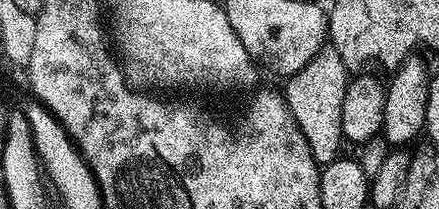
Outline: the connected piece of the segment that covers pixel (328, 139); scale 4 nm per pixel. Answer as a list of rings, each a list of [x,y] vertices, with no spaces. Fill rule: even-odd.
[[[323,47],[313,56],[311,63],[294,73],[284,82],[283,96],[299,131],[303,131],[303,139],[307,139],[307,147],[311,147],[311,155],[318,166],[330,165],[342,156],[343,142],[343,95],[351,80],[350,70],[345,68],[339,51],[331,47]]]

